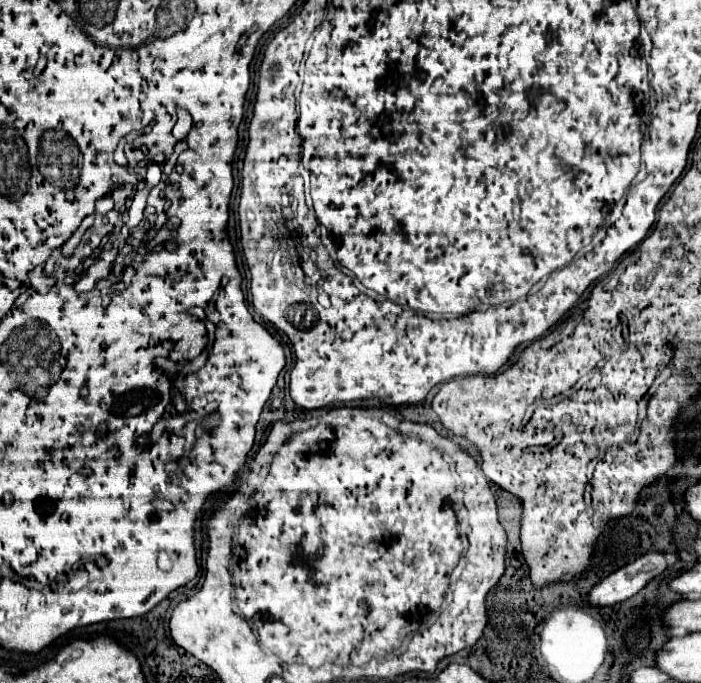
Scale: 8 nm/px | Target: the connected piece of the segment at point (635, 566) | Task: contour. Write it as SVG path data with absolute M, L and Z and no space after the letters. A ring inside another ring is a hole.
M649 551L637 561L617 569L607 579L599 581L591 593L589 601L595 605L615 605L633 595L637 595L651 579L659 577L667 569L665 555L661 551Z

